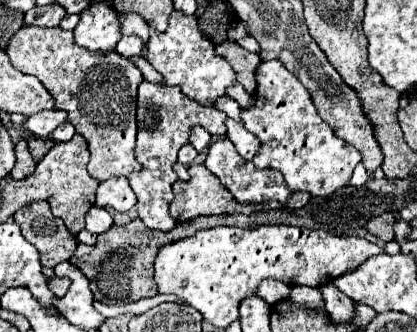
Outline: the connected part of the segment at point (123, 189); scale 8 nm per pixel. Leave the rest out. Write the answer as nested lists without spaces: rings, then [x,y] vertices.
[[[119,176],[119,178],[109,178],[99,184],[97,204],[101,208],[109,206],[119,212],[129,212],[137,204],[137,196],[133,188],[129,186],[129,180],[125,176]]]

